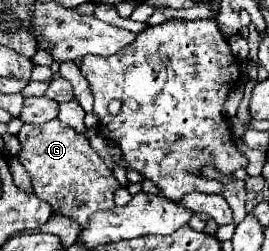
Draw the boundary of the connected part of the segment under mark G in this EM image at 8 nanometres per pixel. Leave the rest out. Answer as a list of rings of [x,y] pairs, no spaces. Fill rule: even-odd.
[[[55,118],[53,122],[41,126],[23,124],[17,138],[21,142],[17,158],[31,176],[33,194],[49,202],[53,214],[67,216],[85,228],[87,220],[95,212],[115,206],[113,194],[121,188],[121,184],[115,180],[113,170],[105,164],[105,160],[91,148],[85,134],[75,132],[71,126]]]

